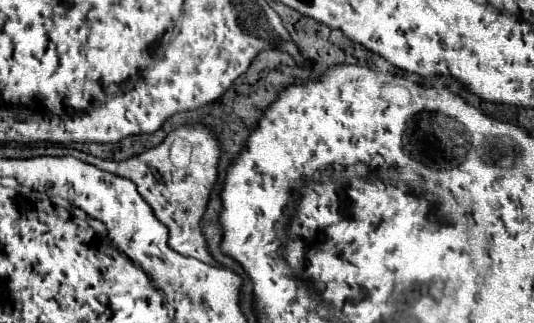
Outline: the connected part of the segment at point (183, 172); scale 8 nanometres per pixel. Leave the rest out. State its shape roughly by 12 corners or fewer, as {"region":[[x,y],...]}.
{"region":[[200,124],[122,162],[58,144],[26,158],[76,156],[132,180],[182,256],[214,262],[200,218],[220,144]]}

